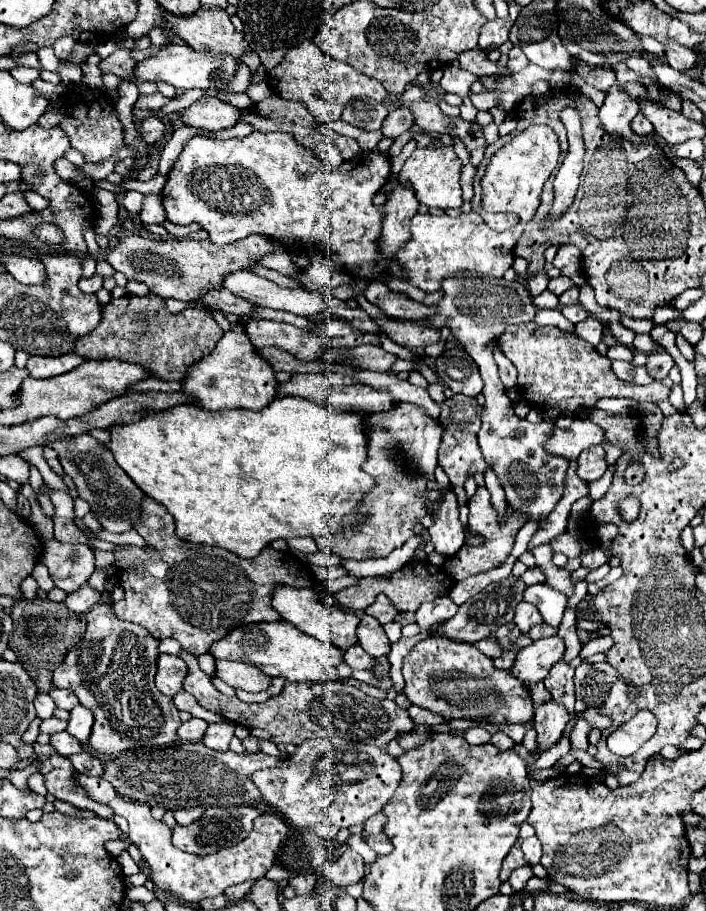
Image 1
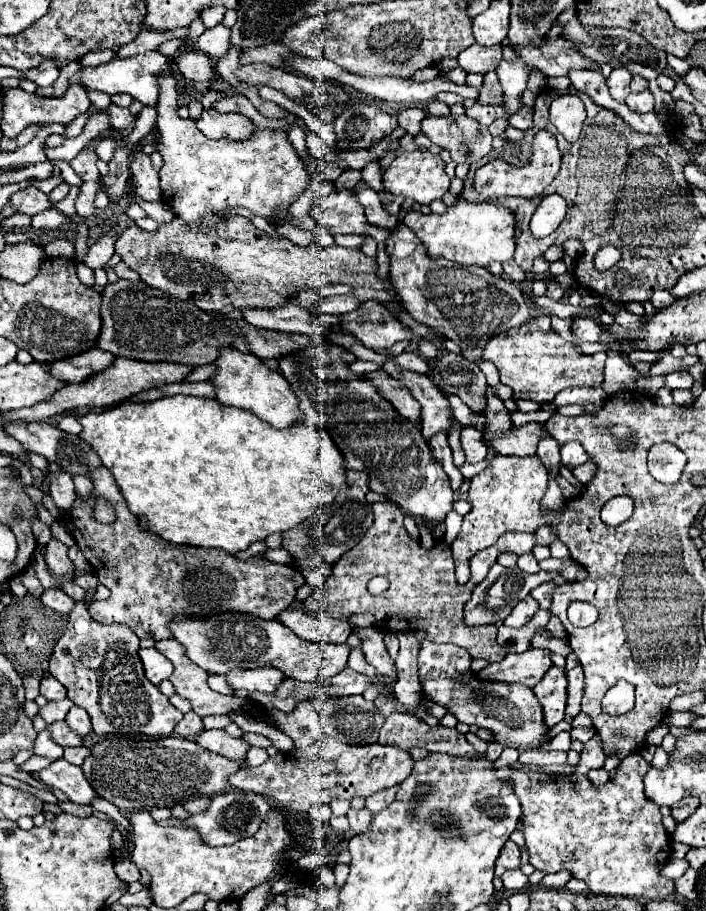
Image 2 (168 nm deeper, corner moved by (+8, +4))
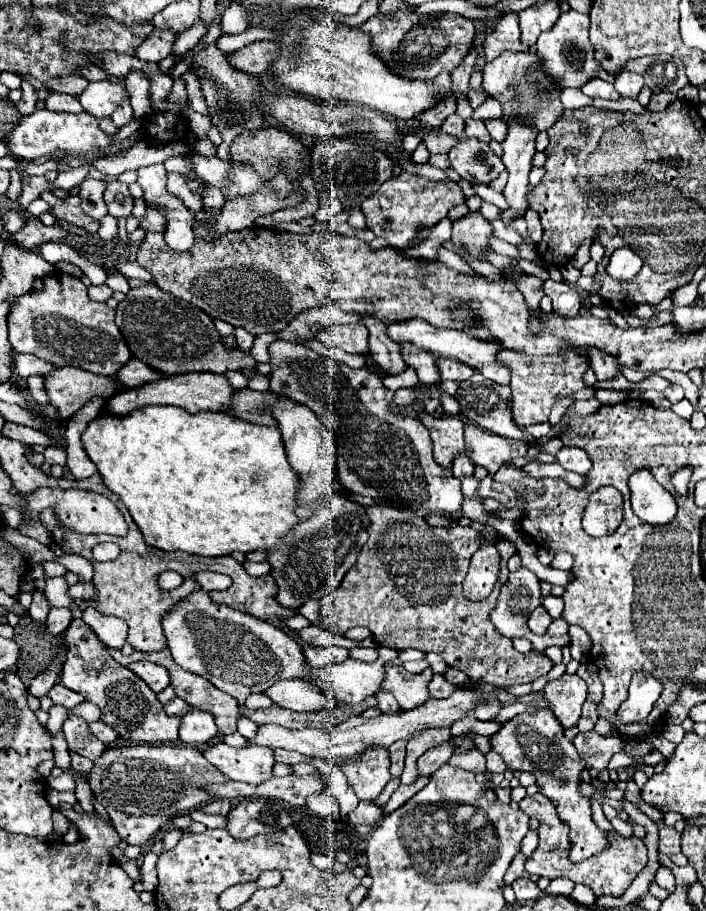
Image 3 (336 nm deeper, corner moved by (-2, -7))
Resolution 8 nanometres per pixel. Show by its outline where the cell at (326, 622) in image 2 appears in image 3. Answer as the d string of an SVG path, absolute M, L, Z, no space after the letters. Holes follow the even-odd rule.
M302 646L302 652L306 656L306 664L310 668L326 668L338 662L344 662L348 658L346 648L312 648L312 646Z

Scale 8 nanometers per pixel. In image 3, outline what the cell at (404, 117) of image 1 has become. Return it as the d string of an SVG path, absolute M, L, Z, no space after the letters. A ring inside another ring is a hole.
M436 128L436 130L428 130L424 134L424 144L434 154L448 154L450 152L450 146L454 148L458 144L458 138L456 136L450 136L450 134L444 134L444 132L440 132Z

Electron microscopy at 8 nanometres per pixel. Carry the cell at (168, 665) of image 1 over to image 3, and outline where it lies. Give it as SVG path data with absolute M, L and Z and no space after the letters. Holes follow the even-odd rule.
M132 662L128 664L128 668L142 678L154 692L162 692L166 686L170 686L170 674L166 672L166 668L152 664L152 662Z

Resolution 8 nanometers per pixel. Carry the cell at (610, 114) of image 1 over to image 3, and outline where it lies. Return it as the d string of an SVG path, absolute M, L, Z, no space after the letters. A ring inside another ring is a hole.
M622 72L616 76L616 90L622 94L622 96L630 96L630 98L636 98L638 92L642 90L644 86L644 78L640 74L634 74L634 72Z

